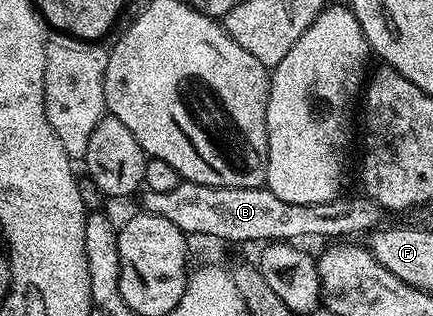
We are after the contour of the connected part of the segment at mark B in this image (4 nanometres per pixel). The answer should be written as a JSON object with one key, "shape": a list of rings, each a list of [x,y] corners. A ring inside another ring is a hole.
{"shape":[[[180,181],[177,185],[177,189],[169,190],[165,193],[153,193],[152,191],[144,190],[143,195],[143,207],[142,210],[148,215],[156,215],[157,217],[165,217],[165,221],[173,221],[173,225],[177,225],[177,229],[181,229],[187,235],[191,234],[208,234],[209,237],[219,237],[224,244],[230,245],[230,243],[255,243],[258,239],[262,241],[303,241],[299,239],[327,239],[323,241],[339,241],[344,237],[355,237],[351,235],[359,235],[362,231],[370,232],[373,228],[376,228],[379,224],[379,215],[381,216],[381,208],[372,202],[371,199],[366,197],[358,197],[359,199],[346,199],[346,197],[340,197],[329,201],[328,203],[314,203],[313,205],[297,205],[293,201],[281,201],[281,197],[274,195],[272,191],[268,191],[266,186],[262,187],[210,187],[209,185],[201,185],[200,183],[189,183],[186,181]]]}

